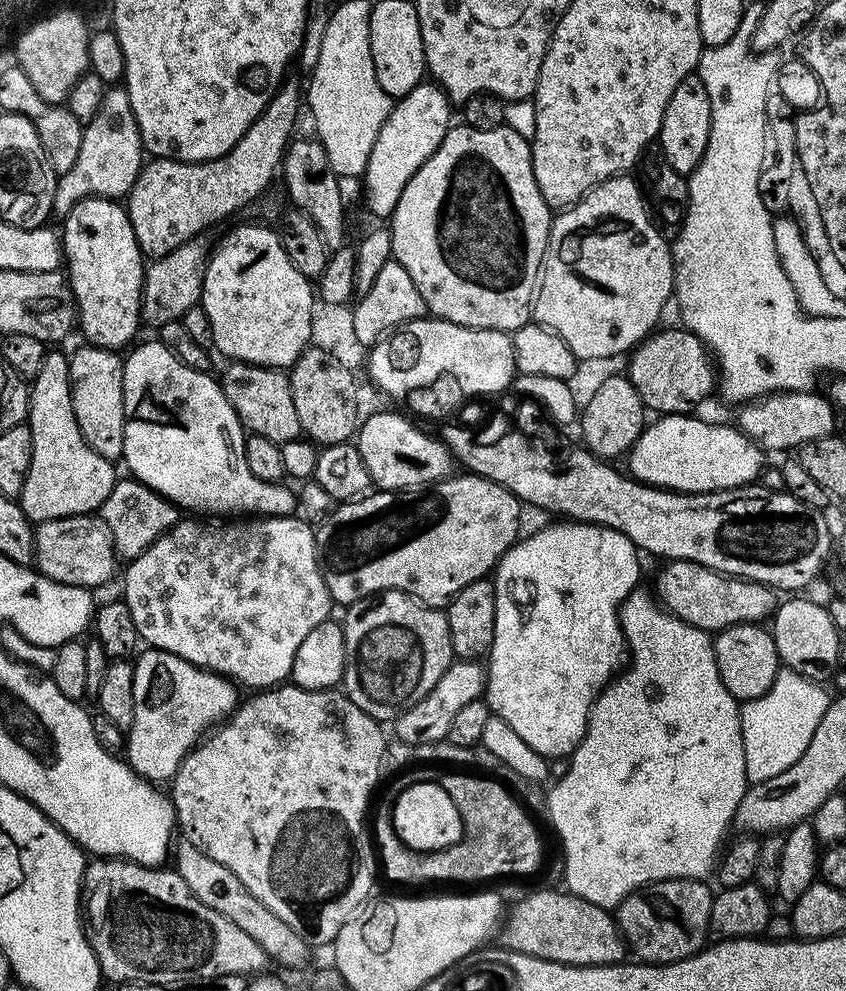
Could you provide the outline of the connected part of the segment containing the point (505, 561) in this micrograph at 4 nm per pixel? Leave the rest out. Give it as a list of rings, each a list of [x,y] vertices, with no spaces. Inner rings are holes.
[[[587,522],[556,523],[560,524],[548,524],[545,528],[538,529],[533,536],[526,537],[527,535],[525,535],[501,556],[494,569],[496,591],[502,597],[502,618],[497,619],[494,626],[492,651],[486,660],[486,699],[493,713],[502,717],[506,722],[510,722],[510,726],[514,726],[514,731],[533,750],[538,750],[538,754],[542,754],[546,758],[553,758],[552,756],[568,758],[571,757],[572,751],[580,745],[580,740],[584,736],[593,699],[599,696],[605,685],[613,679],[614,673],[617,671],[616,664],[625,663],[626,641],[624,632],[620,628],[619,607],[627,596],[637,591],[639,584],[636,583],[640,580],[642,556],[636,545],[630,542],[630,538],[626,538],[613,528]]]

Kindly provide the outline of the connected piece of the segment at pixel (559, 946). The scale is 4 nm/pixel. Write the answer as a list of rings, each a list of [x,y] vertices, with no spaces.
[[[567,890],[532,892],[522,897],[509,912],[507,909],[503,932],[502,944],[509,952],[521,952],[559,964],[572,964],[576,968],[619,964],[626,956],[624,935],[620,933],[615,915],[609,909],[586,902]]]

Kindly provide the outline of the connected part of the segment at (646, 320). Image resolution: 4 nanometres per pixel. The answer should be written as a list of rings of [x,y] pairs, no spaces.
[[[628,174],[613,176],[611,180],[602,182],[598,187],[587,192],[577,204],[557,211],[552,217],[552,229],[544,255],[542,275],[538,281],[538,291],[534,297],[532,316],[535,323],[548,328],[554,334],[558,334],[558,338],[562,338],[562,342],[566,342],[566,346],[570,346],[570,350],[574,350],[577,361],[580,362],[584,362],[584,360],[608,360],[611,356],[622,355],[621,357],[623,357],[625,354],[631,353],[632,349],[659,325],[656,323],[659,322],[664,307],[670,304],[674,296],[673,249],[670,247],[669,241],[664,240],[662,234],[658,234],[658,230],[652,225],[652,220],[648,216],[648,207],[644,205],[643,191],[639,183],[633,177],[631,180],[630,177],[631,175]]]

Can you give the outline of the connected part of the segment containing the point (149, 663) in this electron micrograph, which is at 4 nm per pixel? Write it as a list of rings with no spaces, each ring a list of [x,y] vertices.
[[[156,648],[141,651],[135,657],[134,667],[134,722],[132,729],[126,734],[126,762],[149,782],[168,782],[205,733],[215,729],[236,711],[238,688],[233,681],[216,672],[195,668],[190,662],[169,652],[159,652]]]

